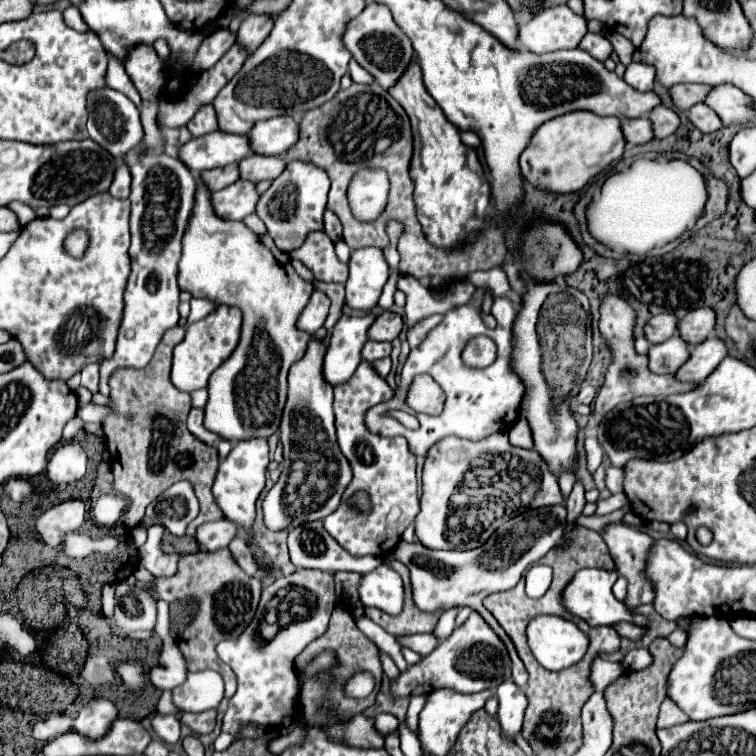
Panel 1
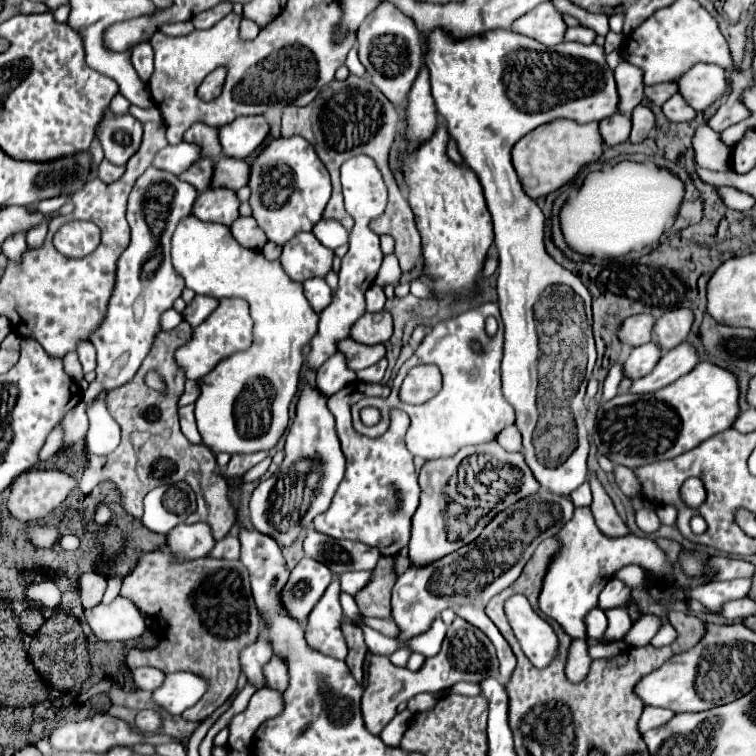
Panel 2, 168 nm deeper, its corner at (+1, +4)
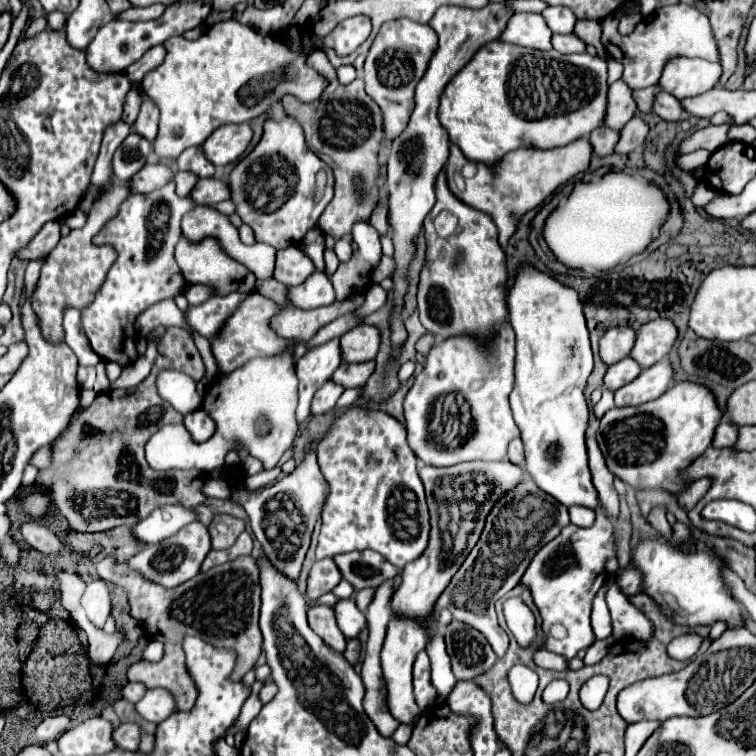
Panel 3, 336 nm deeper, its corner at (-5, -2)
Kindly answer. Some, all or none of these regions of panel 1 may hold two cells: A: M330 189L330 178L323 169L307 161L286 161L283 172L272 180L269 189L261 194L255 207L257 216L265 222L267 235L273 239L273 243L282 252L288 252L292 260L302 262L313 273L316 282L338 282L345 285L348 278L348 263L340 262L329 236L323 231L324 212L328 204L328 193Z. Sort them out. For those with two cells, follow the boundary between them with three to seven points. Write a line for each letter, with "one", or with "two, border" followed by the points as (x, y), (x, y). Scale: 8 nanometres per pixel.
A: two, border (321, 231), (310, 231), (302, 243), (289, 253)

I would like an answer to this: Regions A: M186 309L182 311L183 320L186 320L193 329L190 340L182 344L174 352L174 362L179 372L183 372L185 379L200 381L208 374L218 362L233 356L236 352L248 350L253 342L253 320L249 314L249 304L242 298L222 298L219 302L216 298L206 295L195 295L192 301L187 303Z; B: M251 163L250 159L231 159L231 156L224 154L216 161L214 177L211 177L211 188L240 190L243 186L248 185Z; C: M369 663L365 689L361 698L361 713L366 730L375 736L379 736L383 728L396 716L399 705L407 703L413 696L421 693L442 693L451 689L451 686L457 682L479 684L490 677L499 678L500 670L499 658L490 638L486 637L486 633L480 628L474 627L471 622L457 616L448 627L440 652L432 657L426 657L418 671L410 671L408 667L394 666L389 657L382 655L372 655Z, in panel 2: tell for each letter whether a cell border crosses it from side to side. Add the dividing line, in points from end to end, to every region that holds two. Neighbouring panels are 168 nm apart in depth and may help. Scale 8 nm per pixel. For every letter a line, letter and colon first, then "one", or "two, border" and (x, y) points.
A: two, border (218, 302), (209, 316), (192, 328)
B: one
C: one

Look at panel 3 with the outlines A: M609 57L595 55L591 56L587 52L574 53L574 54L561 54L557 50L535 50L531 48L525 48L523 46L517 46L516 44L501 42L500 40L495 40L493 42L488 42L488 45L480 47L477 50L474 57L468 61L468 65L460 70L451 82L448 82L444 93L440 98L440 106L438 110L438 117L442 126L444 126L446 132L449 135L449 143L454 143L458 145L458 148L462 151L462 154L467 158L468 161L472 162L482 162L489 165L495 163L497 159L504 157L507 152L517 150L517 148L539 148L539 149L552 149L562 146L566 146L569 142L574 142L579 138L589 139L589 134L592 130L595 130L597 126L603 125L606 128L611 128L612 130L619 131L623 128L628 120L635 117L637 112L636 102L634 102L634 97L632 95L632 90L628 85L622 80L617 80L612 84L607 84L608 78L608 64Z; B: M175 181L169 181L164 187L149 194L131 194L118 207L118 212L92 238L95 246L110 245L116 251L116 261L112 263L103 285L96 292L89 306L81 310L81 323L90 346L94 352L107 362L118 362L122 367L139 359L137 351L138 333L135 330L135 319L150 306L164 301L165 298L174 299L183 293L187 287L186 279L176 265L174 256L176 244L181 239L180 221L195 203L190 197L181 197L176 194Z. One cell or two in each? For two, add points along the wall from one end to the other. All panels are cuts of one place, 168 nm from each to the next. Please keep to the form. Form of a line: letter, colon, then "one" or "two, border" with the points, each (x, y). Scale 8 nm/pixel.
A: two, border (609, 85), (606, 93), (606, 109), (602, 124)
B: one

